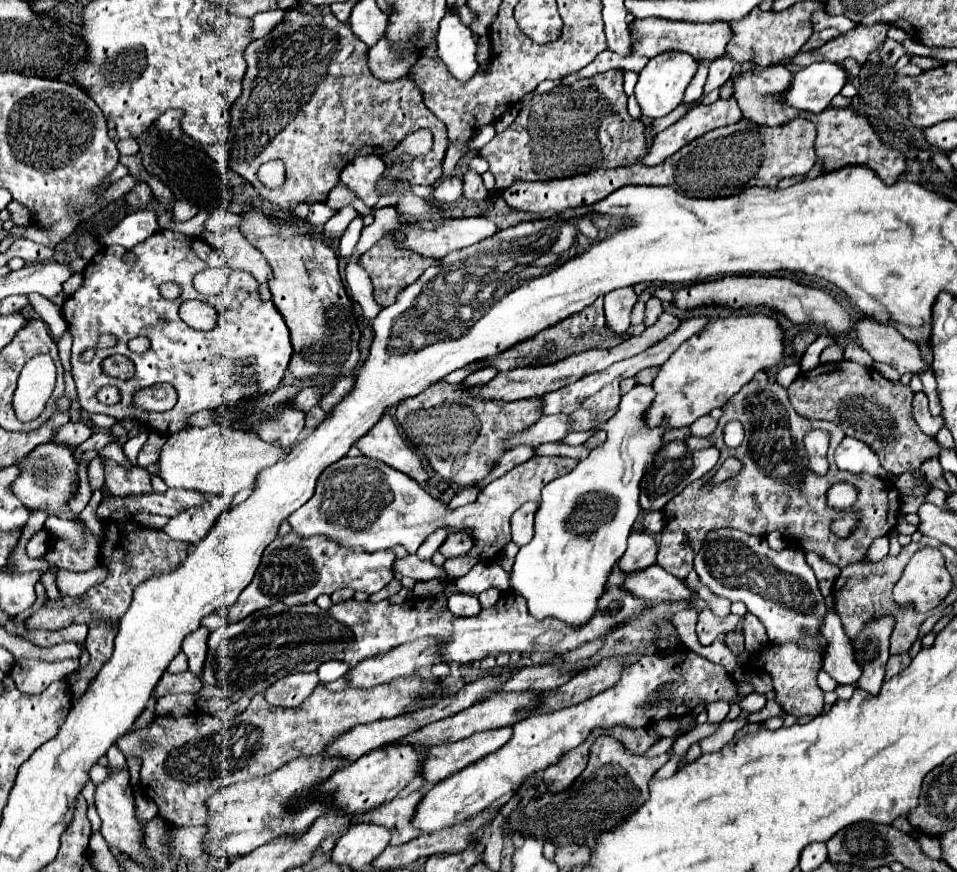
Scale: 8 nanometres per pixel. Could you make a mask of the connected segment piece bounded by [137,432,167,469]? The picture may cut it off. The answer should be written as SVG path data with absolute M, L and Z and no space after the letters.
M150 432L148 440L138 454L137 465L145 469L149 465L156 463L159 459L161 448L166 440L166 436L156 432Z

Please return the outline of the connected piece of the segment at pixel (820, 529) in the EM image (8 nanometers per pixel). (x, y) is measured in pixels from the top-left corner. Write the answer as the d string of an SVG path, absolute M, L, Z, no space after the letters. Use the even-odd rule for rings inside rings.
M764 372L754 376L746 388L734 394L722 406L722 410L724 414L718 420L718 428L714 430L714 434L708 438L688 436L686 448L716 446L722 452L720 464L728 456L734 456L744 462L744 470L736 474L734 478L718 484L712 490L704 488L704 482L710 478L710 476L704 476L692 482L690 486L686 486L678 496L674 496L664 506L666 528L660 538L658 564L664 566L666 572L674 574L680 580L686 578L688 572L694 568L692 564L694 554L698 554L706 534L718 528L734 528L734 530L742 530L754 536L766 536L778 530L786 538L796 540L796 544L802 546L804 552L812 550L824 560L828 560L830 564L844 568L852 562L864 560L870 544L876 538L886 536L896 526L896 520L900 514L900 494L894 488L894 484L890 480L838 470L834 462L834 450L844 440L846 434L842 434L842 430L834 422L826 422L826 420L808 422L806 418L798 416L788 402L786 388L782 386L772 388ZM730 420L740 420L746 430L742 444L734 450L726 448L722 440L722 430ZM810 428L822 428L832 434L832 444L830 444L830 454L828 454L830 470L826 476L816 476L816 474L810 474L808 470L806 454L802 450L802 436ZM838 480L848 480L856 484L860 490L856 504L848 510L848 512L854 512L858 516L858 522L862 524L862 534L854 534L854 538L840 538L832 532L832 522L840 516L840 512L826 506L826 490L830 488L830 484ZM684 534L688 536L688 542L690 542L688 548L682 548Z

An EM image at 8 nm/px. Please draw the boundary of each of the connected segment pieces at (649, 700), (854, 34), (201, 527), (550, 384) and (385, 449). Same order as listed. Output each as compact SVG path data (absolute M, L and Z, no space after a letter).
M682 648L670 656L646 654L638 664L630 666L630 670L626 670L626 674L622 674L622 678L612 688L590 696L580 704L546 714L532 714L530 718L516 722L512 726L514 736L498 752L480 758L464 770L434 784L426 792L422 802L416 806L414 826L418 826L422 832L436 832L444 826L452 826L454 822L482 812L494 800L502 798L504 794L512 794L532 774L556 764L566 752L580 746L596 728L646 728L654 726L660 718L688 716L700 704L710 704L716 700L724 700L728 704L738 702L738 706L748 714L762 710L766 704L766 696L754 692L740 698L738 684L732 680L726 668L722 664L710 662L690 648Z
M876 22L872 26L856 26L854 30L838 34L818 50L798 52L792 62L798 66L810 66L812 62L840 64L846 58L854 58L856 62L866 64L868 56L886 40L888 28L890 24L886 22Z
M210 496L210 502L186 510L186 514L178 514L170 518L170 522L162 528L172 540L186 542L190 546L198 544L218 522L220 514L230 506L230 498L226 496Z
M662 312L656 320L656 324L652 324L650 328L646 328L644 334L640 336L634 336L634 338L628 338L624 340L622 344L614 346L614 348L608 348L608 350L588 350L588 352L582 352L582 354L572 354L570 358L562 360L562 362L556 362L554 366L542 366L538 370L510 370L506 374L498 372L488 384L482 384L482 386L472 386L468 392L472 398L498 398L498 400L504 400L504 402L514 402L514 400L524 400L524 398L534 398L534 396L544 396L552 390L558 390L562 386L568 386L588 374L594 374L594 372L600 372L604 368L608 368L610 364L618 362L618 360L626 360L634 354L640 354L642 350L646 350L648 346L652 346L654 342L658 342L658 338L674 332L678 328L680 320L668 312Z
M382 414L382 418L354 444L364 456L380 460L404 474L408 474L412 480L416 480L420 486L424 486L428 474L424 472L420 458L408 448L402 434L398 432L394 420L388 414Z

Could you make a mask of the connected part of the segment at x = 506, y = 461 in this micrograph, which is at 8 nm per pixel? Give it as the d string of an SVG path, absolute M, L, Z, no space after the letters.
M522 444L516 446L516 448L512 448L512 450L508 450L508 452L502 456L502 462L498 462L498 466L490 472L490 478L488 478L486 482L490 482L490 480L494 480L494 478L506 474L506 472L512 470L514 466L518 466L518 464L530 460L530 458L534 456L534 450L536 450L534 446L522 446Z

